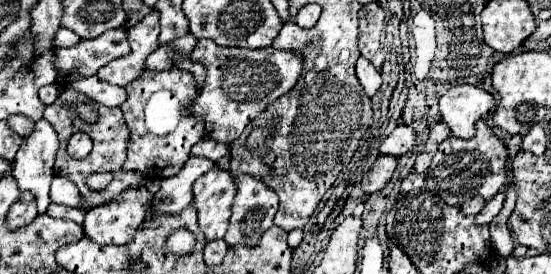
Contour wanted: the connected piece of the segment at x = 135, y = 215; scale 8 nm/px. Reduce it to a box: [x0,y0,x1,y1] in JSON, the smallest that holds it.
[82,183,152,245]

